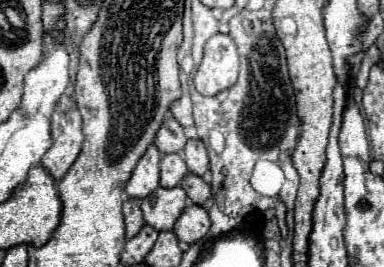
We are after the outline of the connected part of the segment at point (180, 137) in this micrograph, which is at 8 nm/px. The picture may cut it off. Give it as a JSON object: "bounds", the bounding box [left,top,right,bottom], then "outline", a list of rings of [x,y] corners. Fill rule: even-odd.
{"bounds":[155,118,187,154],"outline":[[[167,118],[155,138],[155,146],[161,150],[161,154],[173,154],[183,150],[187,138],[183,134],[183,128],[179,126],[179,122],[175,122],[173,118]]]}

